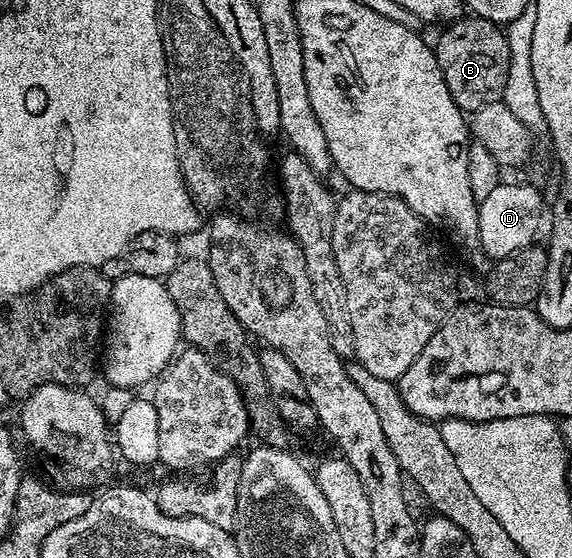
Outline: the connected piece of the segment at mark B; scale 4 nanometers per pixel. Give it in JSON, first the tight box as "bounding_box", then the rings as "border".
{"bounding_box":[434,16,509,114],"border":[[[480,16],[461,18],[446,29],[439,41],[434,41],[435,57],[445,74],[445,86],[453,94],[453,102],[465,114],[474,114],[483,106],[500,103],[509,74],[509,45],[500,25],[482,20]]]}

